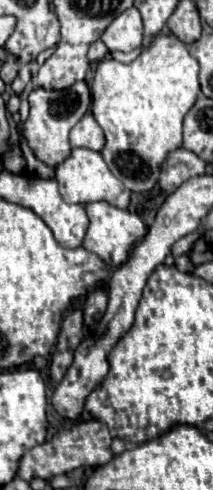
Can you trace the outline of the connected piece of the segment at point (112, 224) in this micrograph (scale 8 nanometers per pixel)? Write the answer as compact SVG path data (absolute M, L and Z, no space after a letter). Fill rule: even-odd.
M106 201L88 203L86 213L88 213L88 219L90 219L90 227L88 227L86 237L84 237L84 247L90 253L98 255L110 267L120 267L124 261L128 261L132 247L138 241L142 241L144 235L146 235L146 225L142 223L142 219L136 213L130 213L126 209L118 209L110 203L106 203Z

